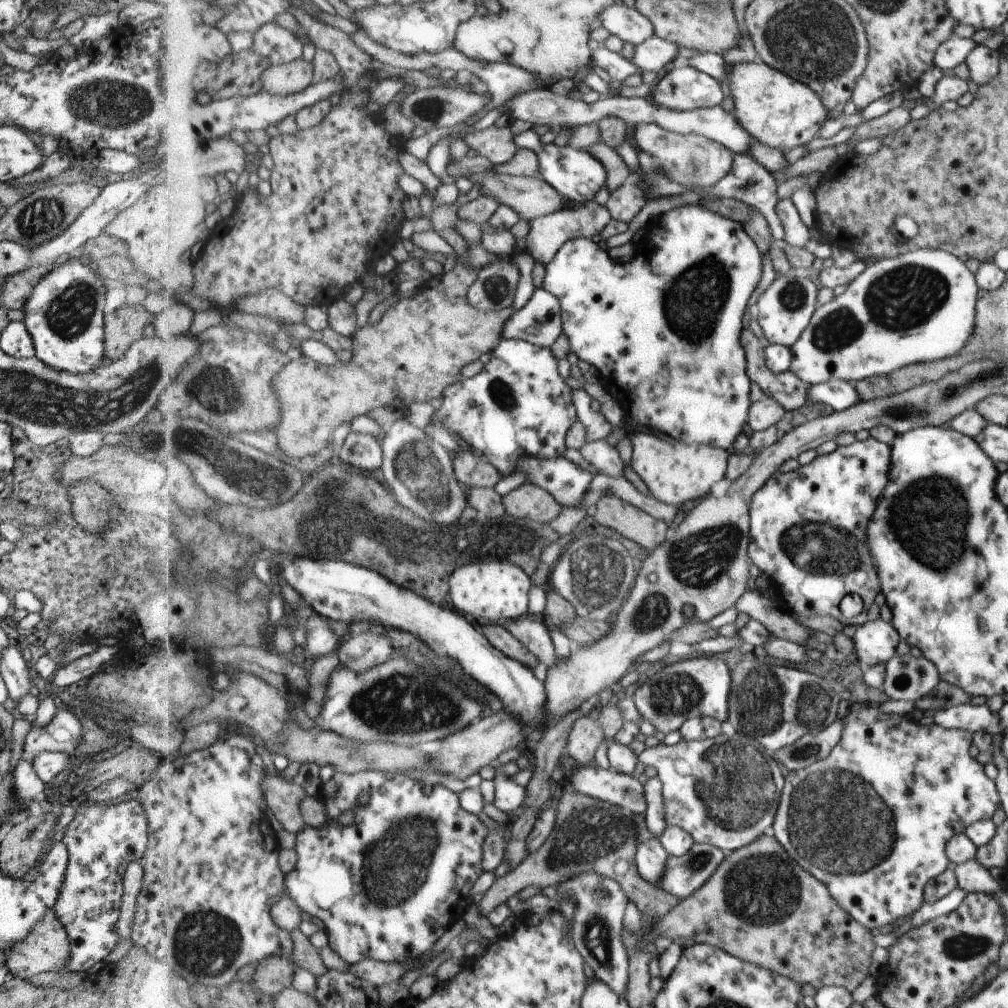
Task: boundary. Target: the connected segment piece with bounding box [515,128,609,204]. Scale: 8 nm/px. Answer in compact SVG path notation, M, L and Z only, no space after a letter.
M533 128L515 136L519 148L532 149L538 154L541 162L540 174L554 187L557 188L564 198L574 203L587 203L596 200L599 192L607 186L609 172L607 166L592 152L576 150L569 146L560 146L558 143L544 144L542 136Z

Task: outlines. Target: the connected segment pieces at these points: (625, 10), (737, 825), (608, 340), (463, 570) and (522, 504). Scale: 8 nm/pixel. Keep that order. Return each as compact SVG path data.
M615 4L601 17L612 34L635 46L644 44L657 34L651 18L640 12L637 6Z
M722 733L703 741L682 738L678 744L671 746L650 742L639 757L644 764L657 769L658 777L664 784L668 827L684 827L694 836L696 843L708 843L734 852L772 833L787 777L782 774L781 762L758 739L748 735L728 736Z
M690 205L680 207L664 214L653 221L659 225L652 234L650 246L653 248L649 256L649 262L634 266L634 262L619 264L614 262L608 254L608 249L602 249L594 240L581 238L571 240L562 247L556 258L547 265L547 277L545 288L560 298L563 306L563 323L565 334L573 352L586 362L598 368L604 387L614 396L622 409L626 426L614 429L607 440L615 447L628 437L630 440L634 432L638 432L638 426L646 426L654 430L660 430L664 434L674 437L677 441L688 444L707 444L734 450L738 437L744 432L746 424L749 424L752 408L752 377L749 374L749 360L746 347L743 343L744 331L748 328L748 319L753 304L750 302L756 288L762 282L764 276L764 254L760 250L759 243L747 231L742 221L712 212L704 205Z
M478 561L460 567L453 573L453 604L460 613L480 624L515 621L522 616L529 616L531 590L534 585L532 575L512 561Z
M530 481L508 493L504 500L508 514L546 524L556 520L565 509L551 492Z

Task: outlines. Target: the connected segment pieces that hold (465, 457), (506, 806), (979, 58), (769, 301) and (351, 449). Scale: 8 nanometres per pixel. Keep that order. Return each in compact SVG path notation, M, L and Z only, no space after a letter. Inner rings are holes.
M472 450L451 452L458 478L465 487L494 487L500 484L503 476L500 469L486 460L484 457L476 457L476 452Z
M496 768L494 783L496 786L496 801L498 808L507 814L517 815L525 806L528 798L527 787L522 788L516 782L510 780L511 777L504 776L500 768Z
M976 45L966 57L970 79L978 85L987 85L995 80L999 73L1001 61L998 50L992 50L988 45Z
M796 265L790 274L779 275L776 278L755 305L758 323L770 343L793 347L803 337L819 309L818 292L820 290L816 282L810 278L810 268L806 266Z
M350 432L340 452L341 460L360 469L380 470L385 463L385 450L377 436Z

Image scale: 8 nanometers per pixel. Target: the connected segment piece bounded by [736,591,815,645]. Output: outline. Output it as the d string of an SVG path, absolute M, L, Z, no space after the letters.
M748 591L739 600L736 607L739 612L746 612L753 619L759 620L778 638L798 644L810 642L814 629L796 620L787 609L780 609L772 599L757 592Z

